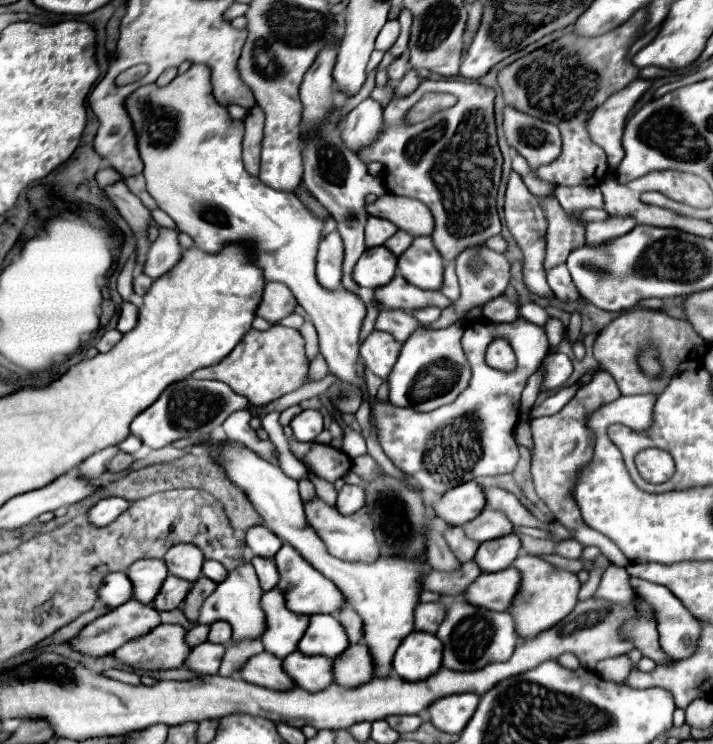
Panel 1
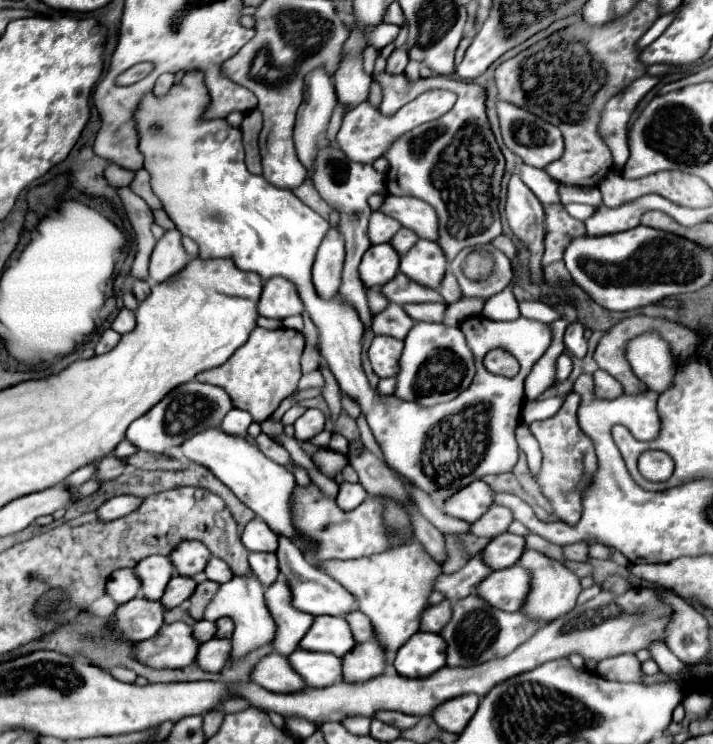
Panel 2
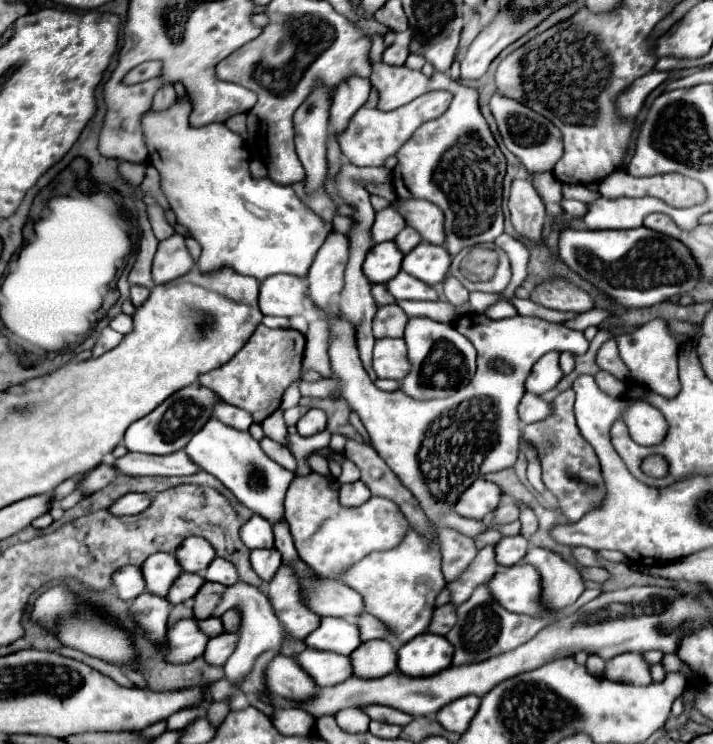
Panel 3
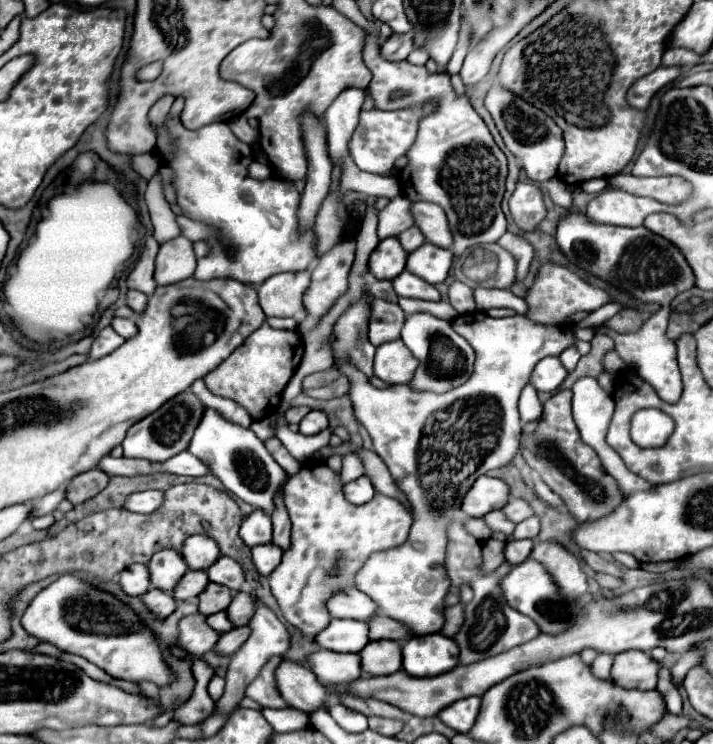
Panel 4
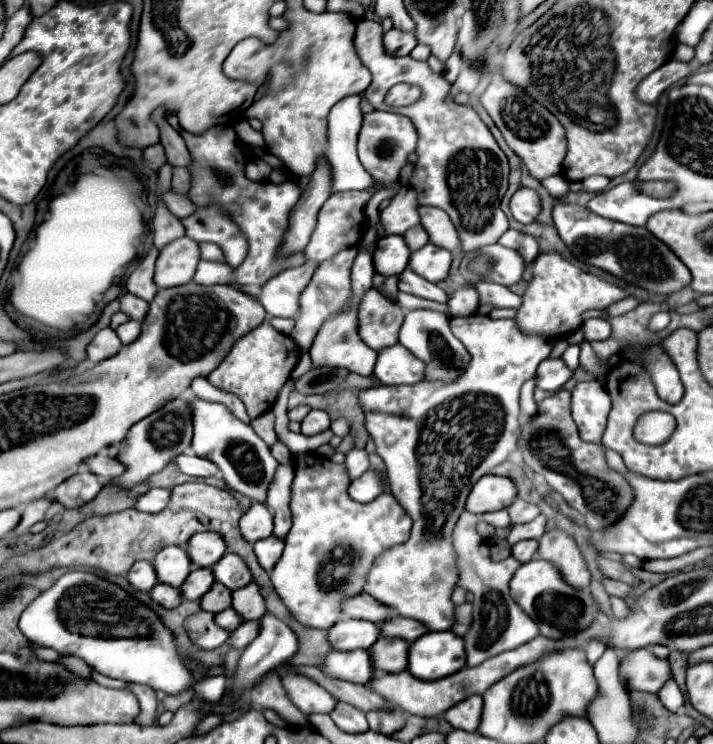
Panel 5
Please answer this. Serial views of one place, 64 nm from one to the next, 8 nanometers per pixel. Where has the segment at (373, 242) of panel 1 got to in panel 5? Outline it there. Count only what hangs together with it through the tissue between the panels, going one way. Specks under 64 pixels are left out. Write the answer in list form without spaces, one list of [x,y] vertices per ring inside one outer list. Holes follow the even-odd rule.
[[[402,186],[398,194],[390,200],[390,206],[380,212],[384,234],[404,234],[408,228],[416,226],[420,222],[416,208],[416,192],[412,188]]]

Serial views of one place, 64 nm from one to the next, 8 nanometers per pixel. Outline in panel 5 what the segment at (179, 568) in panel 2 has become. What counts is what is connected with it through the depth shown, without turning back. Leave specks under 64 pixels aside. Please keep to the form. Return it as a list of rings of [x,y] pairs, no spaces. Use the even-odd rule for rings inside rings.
[[[202,532],[202,534],[194,534],[188,540],[186,552],[188,552],[192,564],[196,564],[200,568],[202,566],[210,568],[212,564],[216,564],[224,556],[226,546],[224,546],[222,536],[218,536],[214,532]]]

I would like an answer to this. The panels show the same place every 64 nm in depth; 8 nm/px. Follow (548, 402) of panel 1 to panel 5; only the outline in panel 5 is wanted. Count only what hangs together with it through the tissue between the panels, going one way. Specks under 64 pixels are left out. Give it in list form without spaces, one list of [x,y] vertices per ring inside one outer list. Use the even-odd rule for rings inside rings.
[[[528,380],[524,386],[522,386],[522,394],[520,394],[520,410],[526,418],[532,418],[536,416],[536,410],[538,410],[538,404],[534,400],[534,380]]]

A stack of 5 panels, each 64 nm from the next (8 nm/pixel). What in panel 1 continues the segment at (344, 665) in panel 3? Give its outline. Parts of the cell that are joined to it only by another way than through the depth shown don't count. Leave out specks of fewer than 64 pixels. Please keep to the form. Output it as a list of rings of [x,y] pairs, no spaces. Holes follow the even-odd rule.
[[[292,652],[282,662],[292,682],[306,692],[320,692],[332,684],[332,660],[326,656],[304,656]]]

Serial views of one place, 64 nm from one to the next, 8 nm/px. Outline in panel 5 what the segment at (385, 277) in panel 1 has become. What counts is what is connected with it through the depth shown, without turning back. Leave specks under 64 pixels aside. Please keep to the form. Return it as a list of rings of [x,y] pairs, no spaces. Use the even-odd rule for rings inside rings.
[[[384,236],[376,244],[374,252],[374,270],[380,276],[398,276],[408,266],[410,250],[404,244],[402,236]]]

